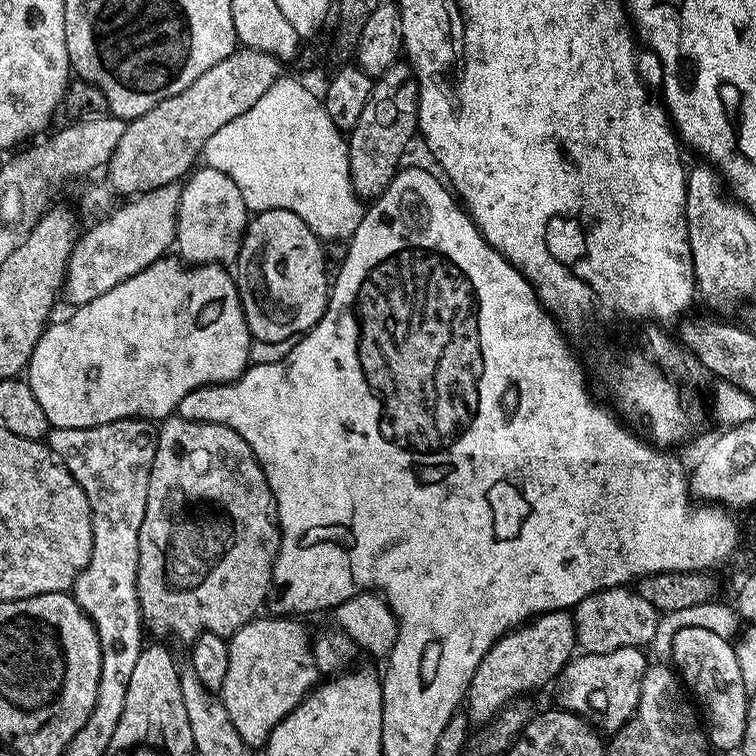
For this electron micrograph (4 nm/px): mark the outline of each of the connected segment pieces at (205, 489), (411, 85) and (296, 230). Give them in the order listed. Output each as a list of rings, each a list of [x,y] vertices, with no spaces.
[[[173,414],[159,425],[156,433],[156,453],[150,470],[150,482],[148,483],[148,497],[146,498],[146,514],[142,518],[142,530],[138,530],[138,574],[136,575],[136,589],[138,590],[138,602],[140,613],[144,619],[149,633],[157,632],[164,636],[169,632],[180,640],[191,642],[197,640],[204,632],[218,634],[225,638],[231,638],[242,626],[257,619],[260,607],[265,607],[272,587],[272,567],[278,554],[280,545],[280,525],[276,523],[276,504],[272,501],[272,491],[266,482],[266,474],[258,462],[254,453],[244,456],[244,448],[240,444],[232,444],[228,452],[224,452],[224,468],[220,468],[220,460],[212,456],[216,452],[216,444],[204,444],[204,436],[184,436],[180,432],[180,416]]]
[[[397,62],[386,74],[375,77],[372,85],[372,100],[366,102],[358,122],[347,133],[348,161],[352,188],[361,201],[368,202],[380,196],[390,186],[398,169],[400,159],[408,148],[408,139],[418,132],[418,85],[410,78],[407,63]]]
[[[266,210],[249,219],[244,241],[234,261],[234,279],[238,299],[242,302],[246,330],[253,341],[278,342],[291,335],[310,331],[322,318],[330,295],[330,272],[326,263],[325,245],[320,237],[290,210]]]

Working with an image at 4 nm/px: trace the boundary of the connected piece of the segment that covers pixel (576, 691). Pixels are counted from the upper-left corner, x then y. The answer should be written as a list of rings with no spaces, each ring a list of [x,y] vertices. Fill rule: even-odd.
[[[619,648],[606,654],[584,652],[577,655],[574,660],[576,672],[568,670],[562,676],[564,689],[560,692],[560,700],[564,704],[561,705],[588,721],[601,733],[617,732],[636,712],[642,678],[650,663],[649,657],[644,657],[644,654],[638,648]]]

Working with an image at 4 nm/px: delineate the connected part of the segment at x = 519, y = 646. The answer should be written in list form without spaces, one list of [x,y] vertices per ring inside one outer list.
[[[567,611],[544,612],[507,632],[499,642],[490,646],[482,662],[478,662],[478,670],[474,670],[466,697],[469,721],[483,726],[509,704],[528,694],[524,692],[532,692],[550,683],[556,675],[557,679],[569,667],[577,648],[576,621]]]

